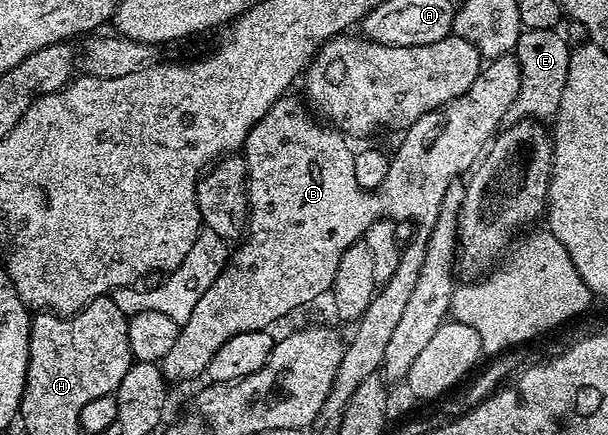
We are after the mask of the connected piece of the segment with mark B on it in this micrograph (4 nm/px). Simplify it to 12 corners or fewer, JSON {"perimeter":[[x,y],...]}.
{"perimeter":[[517,57],[401,134],[358,185],[347,138],[279,97],[246,136],[250,216],[170,383],[334,284],[372,223],[429,235],[520,91]]}

